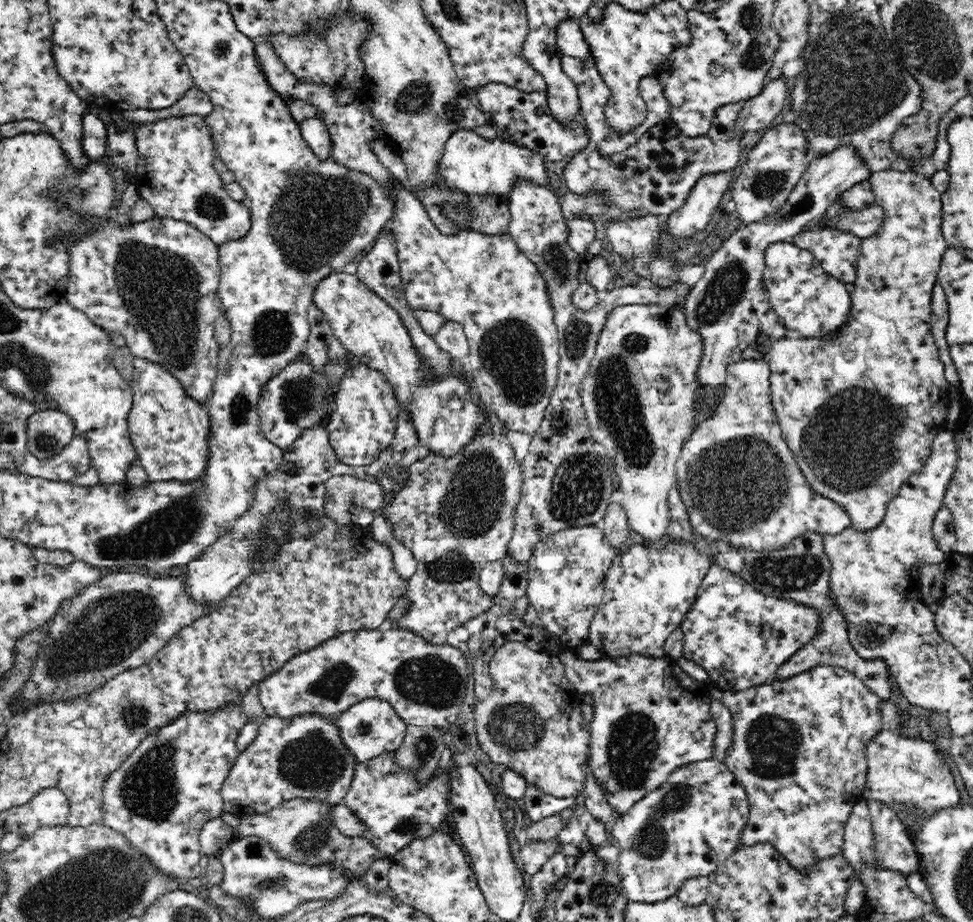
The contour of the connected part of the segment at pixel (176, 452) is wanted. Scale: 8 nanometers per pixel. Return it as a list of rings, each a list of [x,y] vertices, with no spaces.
[[[135,357],[132,408],[127,418],[130,439],[137,449],[140,466],[150,483],[180,480],[192,483],[205,475],[208,466],[210,424],[207,404],[186,395],[178,379],[162,366]]]

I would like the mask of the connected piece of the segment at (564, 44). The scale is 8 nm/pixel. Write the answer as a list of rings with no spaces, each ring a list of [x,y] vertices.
[[[566,19],[558,24],[556,44],[564,56],[585,61],[591,57],[590,45],[576,19]]]

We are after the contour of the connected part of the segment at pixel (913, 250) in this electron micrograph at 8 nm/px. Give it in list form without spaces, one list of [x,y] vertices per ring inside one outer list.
[[[881,170],[871,174],[871,190],[875,194],[875,203],[883,208],[884,219],[882,226],[874,236],[861,239],[859,257],[856,261],[857,276],[854,282],[854,291],[850,296],[849,322],[844,324],[844,330],[840,334],[830,334],[828,338],[818,341],[800,338],[797,335],[788,336],[773,342],[767,352],[766,361],[771,374],[771,396],[774,412],[776,412],[781,432],[789,449],[793,452],[798,468],[805,476],[806,483],[820,496],[830,496],[830,500],[836,502],[850,517],[851,527],[859,531],[870,531],[881,524],[886,514],[887,505],[899,492],[899,488],[915,473],[922,472],[923,465],[931,453],[931,444],[934,438],[948,429],[947,410],[951,403],[951,388],[945,378],[945,366],[940,361],[938,347],[931,333],[931,300],[934,283],[937,282],[937,274],[944,256],[949,247],[945,236],[942,235],[942,190],[935,188],[930,180],[913,172],[901,172],[900,170]]]

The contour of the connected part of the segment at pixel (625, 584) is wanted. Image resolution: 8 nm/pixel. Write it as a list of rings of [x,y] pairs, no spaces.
[[[692,543],[668,546],[629,546],[628,554],[616,555],[604,579],[602,604],[589,628],[590,645],[604,657],[615,658],[639,653],[664,657],[667,638],[681,626],[686,612],[696,600],[698,587],[709,571],[711,558],[700,554]]]

